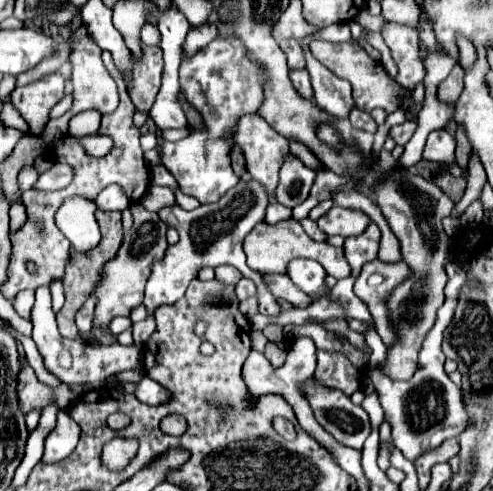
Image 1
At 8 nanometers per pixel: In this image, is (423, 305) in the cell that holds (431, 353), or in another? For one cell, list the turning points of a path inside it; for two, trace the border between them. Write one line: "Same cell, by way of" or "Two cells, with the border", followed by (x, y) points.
Two cells, with the border (403, 381), (409, 381), (414, 376), (417, 369), (417, 358), (424, 339), (435, 325), (438, 309), (444, 304), (445, 288), (449, 279), (447, 274)

